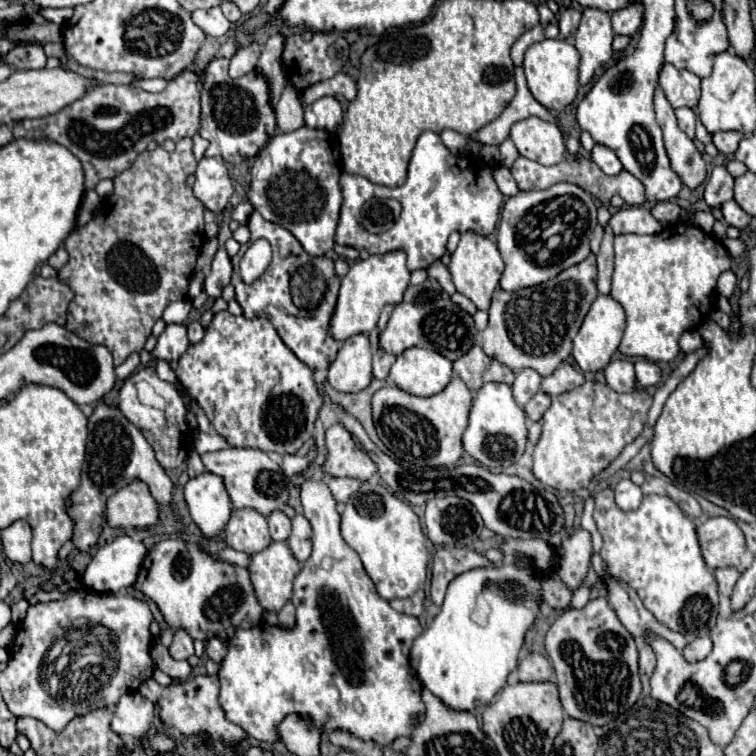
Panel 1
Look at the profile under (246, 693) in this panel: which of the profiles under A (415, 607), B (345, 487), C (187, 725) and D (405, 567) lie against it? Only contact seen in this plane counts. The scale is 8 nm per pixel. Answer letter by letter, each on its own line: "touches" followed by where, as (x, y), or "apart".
A: touches (402, 612)
B: touches (331, 492)
C: touches (223, 710)
D: touches (360, 560)

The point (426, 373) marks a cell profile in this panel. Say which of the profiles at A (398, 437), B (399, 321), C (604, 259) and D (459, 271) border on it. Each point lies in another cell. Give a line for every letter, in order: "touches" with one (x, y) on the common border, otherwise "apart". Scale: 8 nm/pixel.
A: touches (420, 395)
B: touches (427, 349)
C: apart
D: apart

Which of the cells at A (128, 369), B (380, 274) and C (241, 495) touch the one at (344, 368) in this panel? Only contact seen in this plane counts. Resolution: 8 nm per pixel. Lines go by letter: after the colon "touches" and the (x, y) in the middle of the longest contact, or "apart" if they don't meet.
A: apart
B: touches (354, 335)
C: apart

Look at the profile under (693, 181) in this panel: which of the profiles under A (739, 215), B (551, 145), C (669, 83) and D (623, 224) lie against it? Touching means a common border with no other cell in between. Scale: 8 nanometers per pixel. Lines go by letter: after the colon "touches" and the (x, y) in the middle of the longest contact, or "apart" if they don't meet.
A: apart
B: apart
C: touches (666, 97)
D: apart

